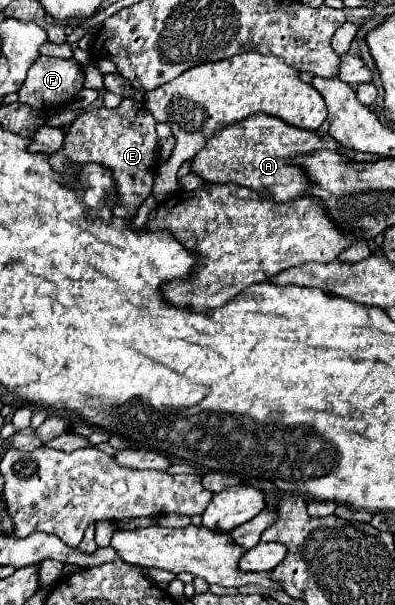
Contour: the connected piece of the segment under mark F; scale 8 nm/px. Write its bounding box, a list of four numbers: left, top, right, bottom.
[18,55,86,111]

